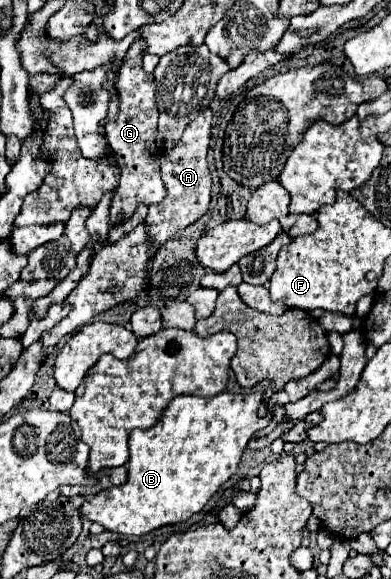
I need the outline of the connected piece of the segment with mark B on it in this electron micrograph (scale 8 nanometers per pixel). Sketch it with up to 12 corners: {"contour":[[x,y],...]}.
{"contour":[[263,392],[177,396],[129,438],[129,480],[83,502],[105,530],[189,520],[269,424]]}

